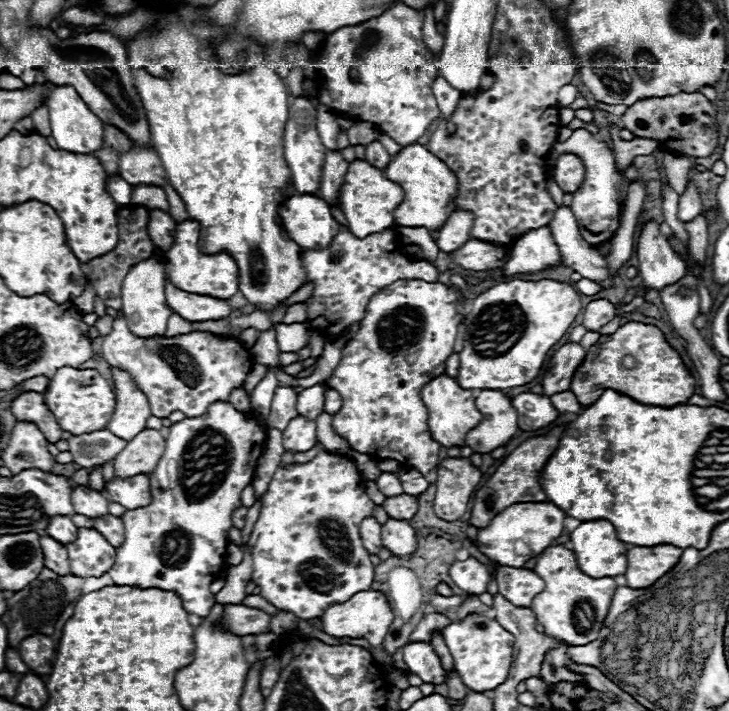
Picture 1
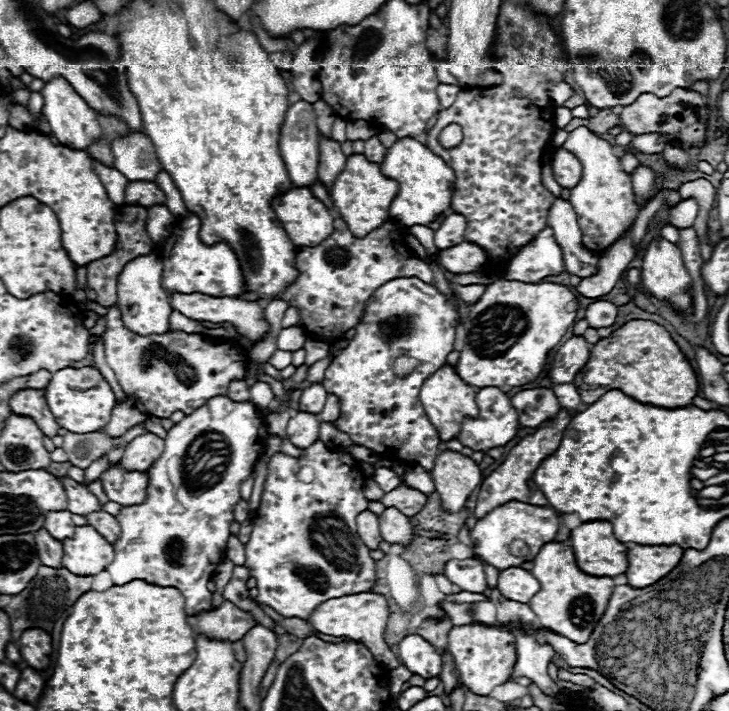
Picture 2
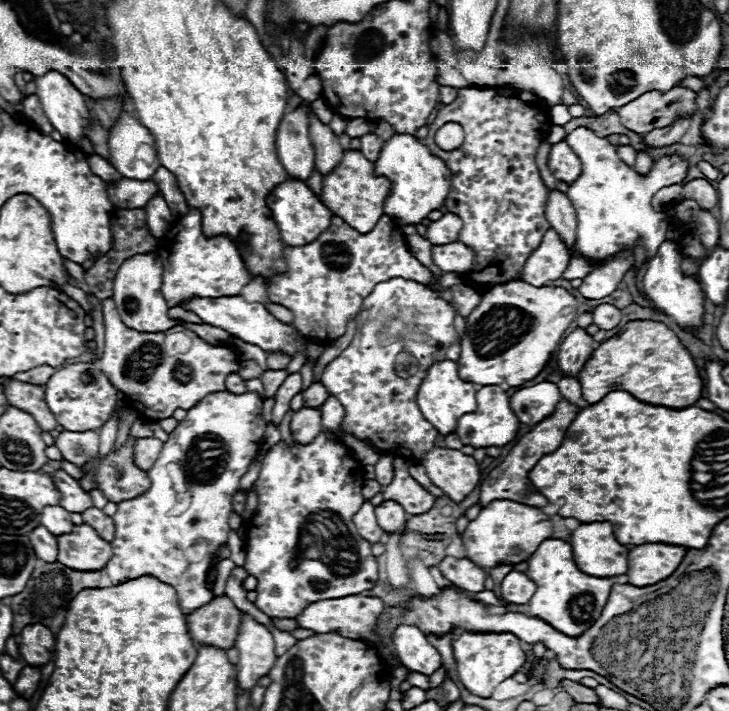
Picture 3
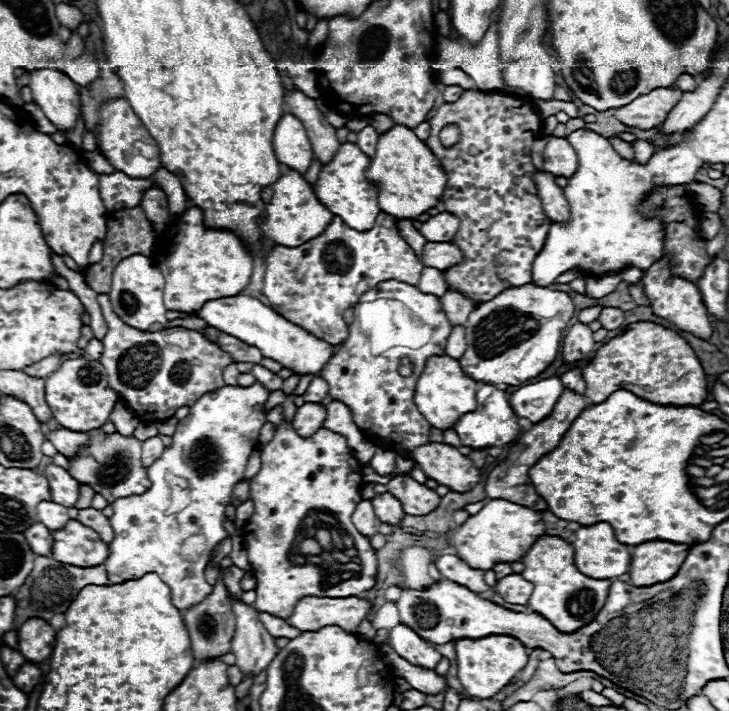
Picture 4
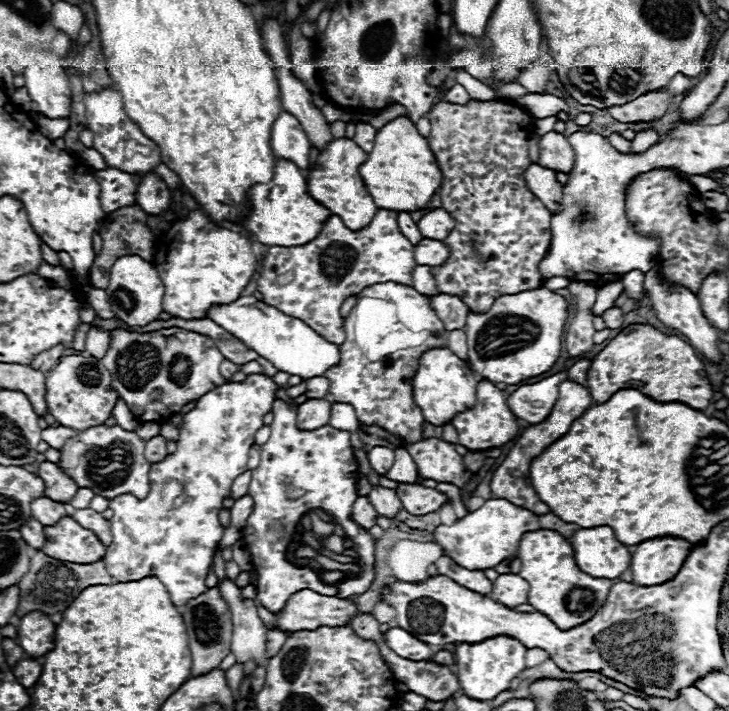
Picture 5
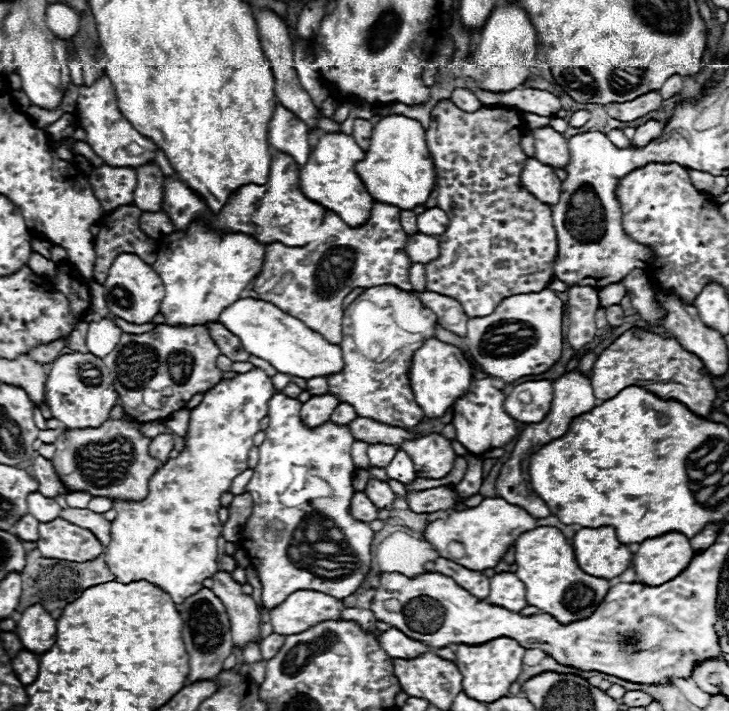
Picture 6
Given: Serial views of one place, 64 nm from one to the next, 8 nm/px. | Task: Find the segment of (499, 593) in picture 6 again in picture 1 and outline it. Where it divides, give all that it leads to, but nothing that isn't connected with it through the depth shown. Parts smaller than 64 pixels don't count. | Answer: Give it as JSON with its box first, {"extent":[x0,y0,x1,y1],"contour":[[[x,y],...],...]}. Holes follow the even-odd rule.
{"extent":[496,566,544,608],"contour":[[[502,566],[496,572],[496,582],[498,582],[498,592],[508,602],[514,602],[514,606],[530,608],[534,596],[544,590],[542,578],[538,578],[534,570],[526,570],[526,568]]]}

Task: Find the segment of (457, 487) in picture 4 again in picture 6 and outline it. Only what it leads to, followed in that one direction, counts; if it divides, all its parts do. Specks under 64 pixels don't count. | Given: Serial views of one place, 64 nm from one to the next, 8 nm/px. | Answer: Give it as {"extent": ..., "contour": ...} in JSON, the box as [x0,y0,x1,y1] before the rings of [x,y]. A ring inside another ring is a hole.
{"extent":[400,434,456,480],"contour":[[[426,434],[414,440],[404,440],[400,450],[410,456],[418,478],[438,480],[454,468],[456,454],[450,446],[450,440],[446,440],[442,434]]]}

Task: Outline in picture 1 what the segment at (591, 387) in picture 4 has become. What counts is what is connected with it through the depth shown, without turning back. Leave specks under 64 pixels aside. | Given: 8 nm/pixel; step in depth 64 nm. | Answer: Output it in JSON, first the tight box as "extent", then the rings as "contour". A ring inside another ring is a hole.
{"extent":[570,322,694,408],"contour":[[[628,322],[620,326],[614,334],[600,336],[600,340],[588,348],[586,362],[578,366],[570,390],[576,394],[582,406],[594,404],[602,396],[602,392],[610,388],[634,398],[636,402],[670,408],[686,404],[688,398],[694,394],[694,384],[694,376],[682,362],[680,354],[668,344],[660,328],[656,328],[654,324]],[[626,356],[634,360],[632,368],[624,366]]]}

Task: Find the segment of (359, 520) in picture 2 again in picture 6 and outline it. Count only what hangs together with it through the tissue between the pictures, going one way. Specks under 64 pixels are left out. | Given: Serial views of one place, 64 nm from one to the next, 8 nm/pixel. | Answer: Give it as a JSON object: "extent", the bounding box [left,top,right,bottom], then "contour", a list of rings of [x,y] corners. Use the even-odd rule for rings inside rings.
{"extent":[350,492,378,522],"contour":[[[354,492],[350,502],[350,514],[360,522],[372,522],[378,518],[376,506],[370,502],[370,498],[364,492]]]}

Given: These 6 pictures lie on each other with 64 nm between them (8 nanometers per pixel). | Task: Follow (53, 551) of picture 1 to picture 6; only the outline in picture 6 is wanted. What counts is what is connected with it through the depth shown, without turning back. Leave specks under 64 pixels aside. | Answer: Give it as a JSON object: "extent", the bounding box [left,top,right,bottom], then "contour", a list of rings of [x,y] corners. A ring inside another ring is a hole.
{"extent":[14,514,38,542],"contour":[[[30,514],[22,516],[16,524],[14,524],[14,534],[22,540],[28,540],[28,542],[36,542],[38,540],[38,520]]]}

